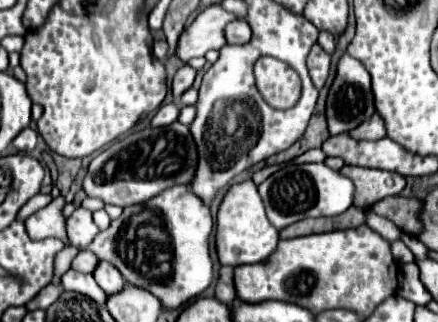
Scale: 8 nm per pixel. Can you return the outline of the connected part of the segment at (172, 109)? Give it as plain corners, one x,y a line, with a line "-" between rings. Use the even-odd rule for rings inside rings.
174,103
162,105
162,107
158,109
158,113
152,117
150,125
152,125
152,127
164,127
164,125
170,125
170,123
174,123
174,121
178,119
178,113
180,113
178,105
174,105

